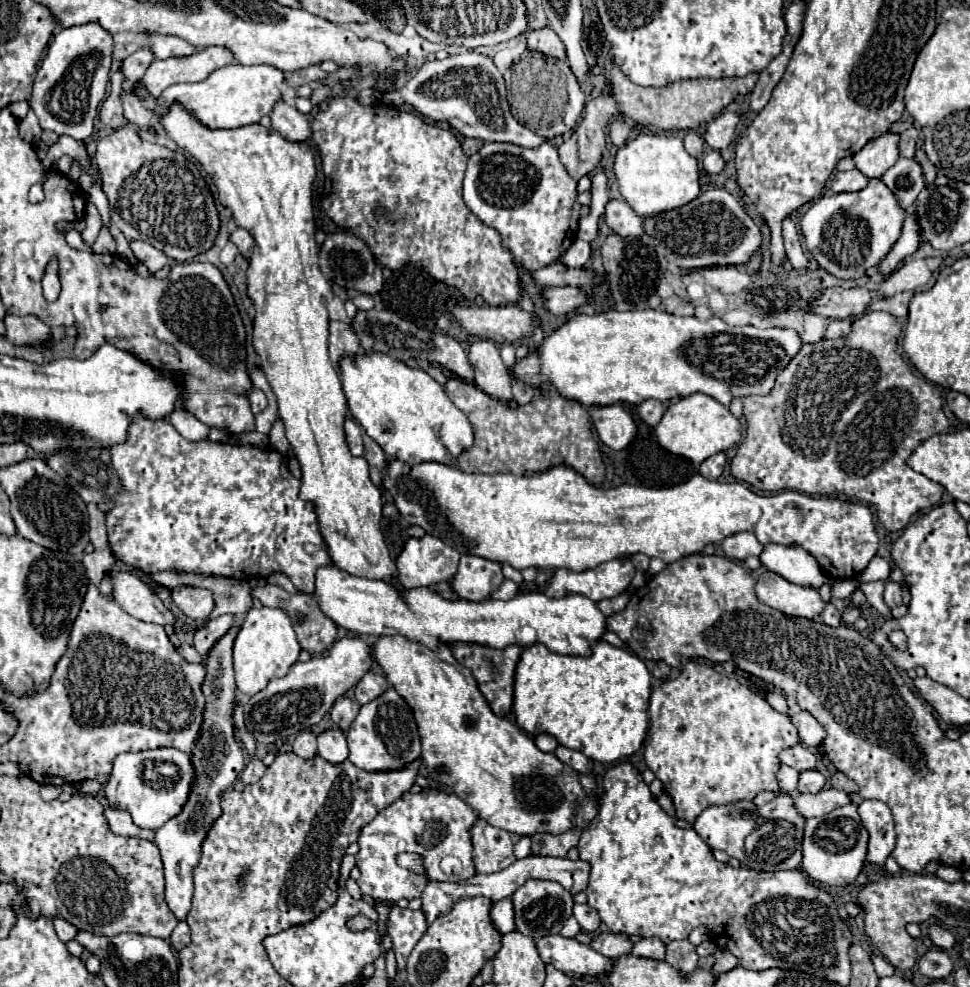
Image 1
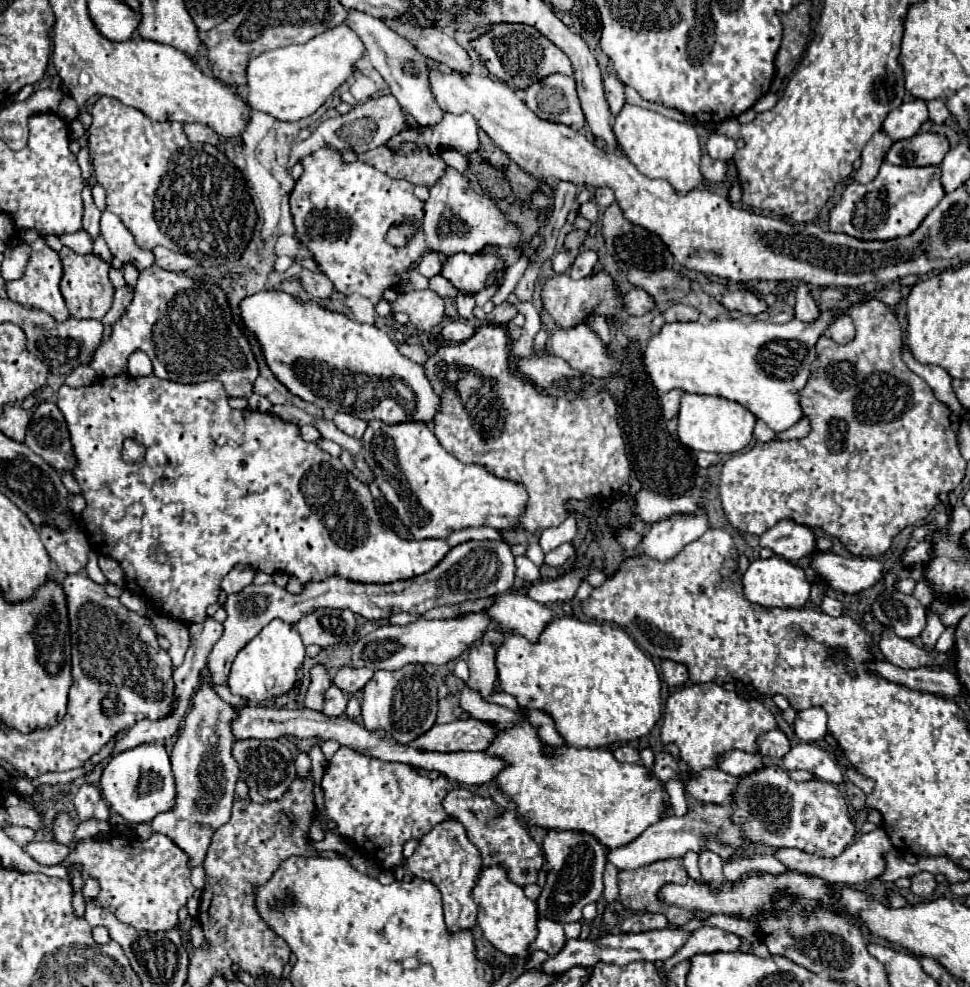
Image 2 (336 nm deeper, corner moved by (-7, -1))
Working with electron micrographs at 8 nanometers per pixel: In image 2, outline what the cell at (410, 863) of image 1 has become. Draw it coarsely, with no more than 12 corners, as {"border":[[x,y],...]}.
{"border":[[458,820],[422,836],[406,866],[444,900],[450,932],[472,930],[478,848]]}

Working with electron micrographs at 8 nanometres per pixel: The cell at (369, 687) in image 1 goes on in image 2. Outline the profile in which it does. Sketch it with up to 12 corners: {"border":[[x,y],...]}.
{"border":[[370,668],[338,670],[334,684],[346,692],[360,692],[374,676]]}

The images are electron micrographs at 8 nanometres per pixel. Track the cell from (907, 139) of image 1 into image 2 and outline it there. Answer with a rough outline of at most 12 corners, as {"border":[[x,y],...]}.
{"border":[[944,100],[928,102],[928,114],[934,124],[948,118]]}

